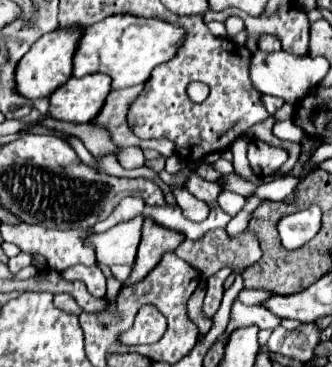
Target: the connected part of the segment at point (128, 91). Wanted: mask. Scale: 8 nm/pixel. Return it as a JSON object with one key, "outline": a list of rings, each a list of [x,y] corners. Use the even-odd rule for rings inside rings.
{"outline":[[[144,84],[110,92],[104,108],[94,118],[94,122],[98,122],[100,128],[110,130],[112,140],[118,146],[138,146],[142,150],[144,148],[152,148],[152,140],[140,140],[140,138],[136,138],[132,134],[132,130],[128,128],[128,122],[126,122],[128,104],[132,104],[132,100],[136,100],[136,96],[140,96],[142,90],[144,90]]]}

